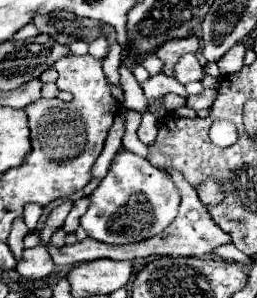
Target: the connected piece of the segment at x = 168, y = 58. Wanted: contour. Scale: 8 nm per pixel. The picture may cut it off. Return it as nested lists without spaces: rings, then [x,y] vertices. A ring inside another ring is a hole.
[[[186,37],[186,39],[176,39],[176,41],[168,41],[164,43],[158,51],[156,51],[156,57],[164,63],[164,69],[162,73],[172,77],[172,67],[176,65],[176,61],[184,55],[184,53],[190,53],[190,51],[198,51],[200,47],[200,39],[198,37]]]

